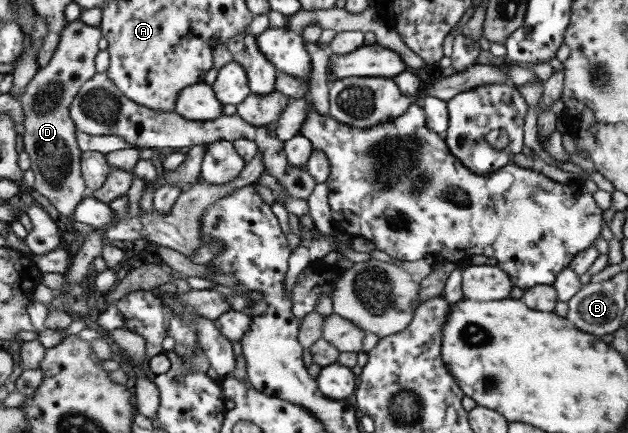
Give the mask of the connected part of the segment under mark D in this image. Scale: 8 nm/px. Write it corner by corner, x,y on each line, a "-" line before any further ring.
79,19
69,21
50,63
40,67
20,97
25,111
23,147
35,173
34,188
69,219
74,217
76,207
90,192
81,168
83,152
78,145
77,127
70,106
84,83
96,75
100,37
99,26
86,25

